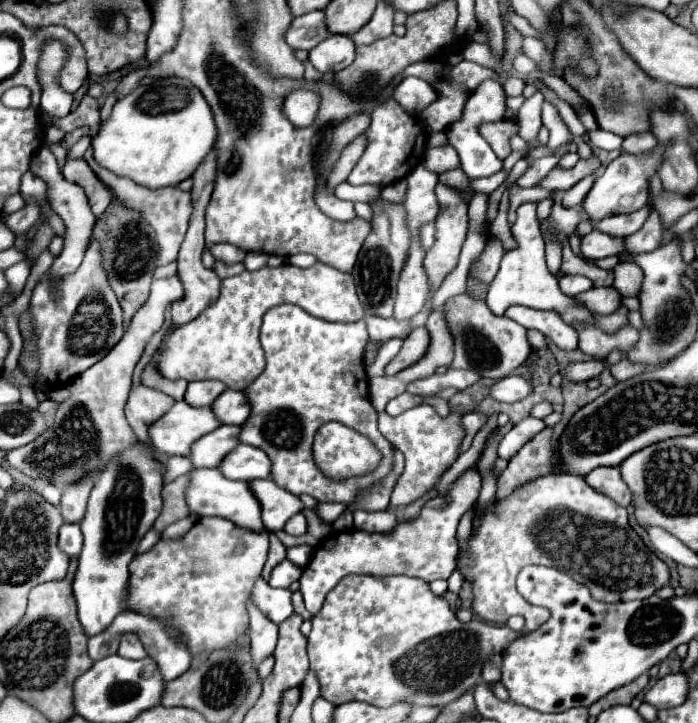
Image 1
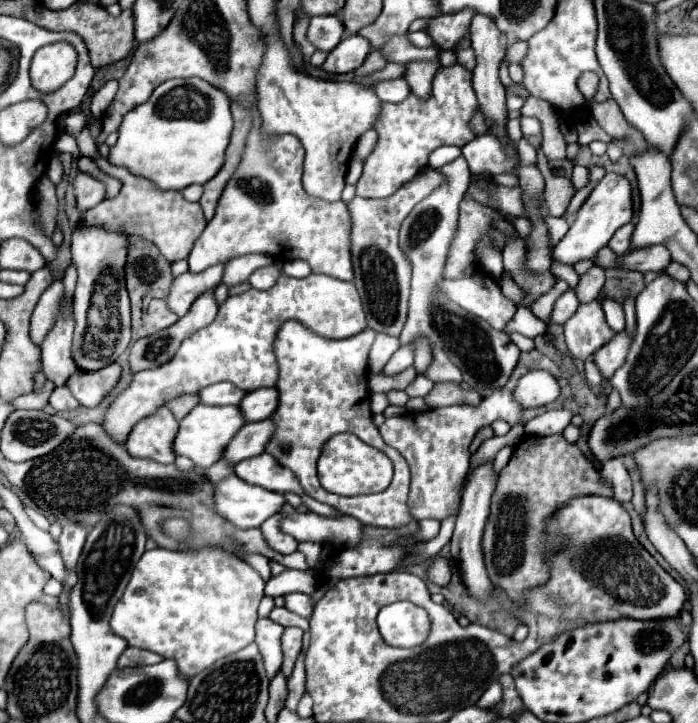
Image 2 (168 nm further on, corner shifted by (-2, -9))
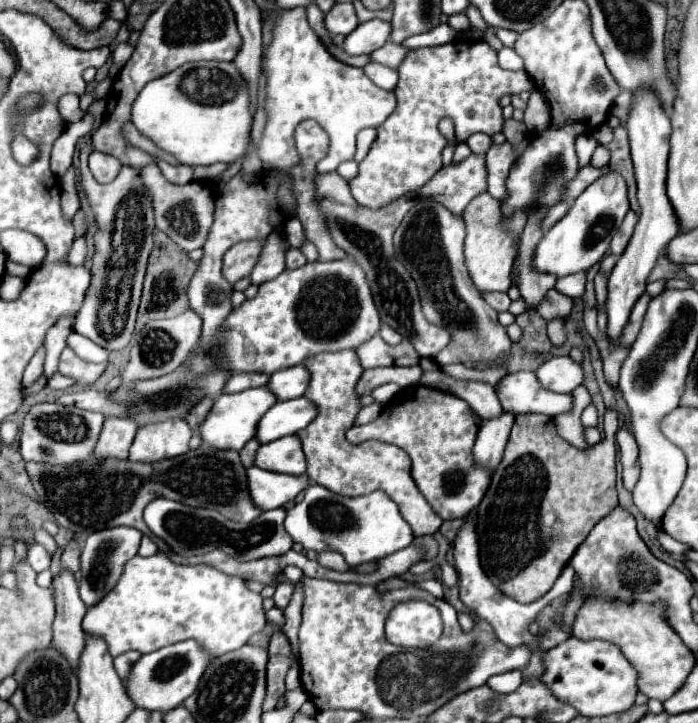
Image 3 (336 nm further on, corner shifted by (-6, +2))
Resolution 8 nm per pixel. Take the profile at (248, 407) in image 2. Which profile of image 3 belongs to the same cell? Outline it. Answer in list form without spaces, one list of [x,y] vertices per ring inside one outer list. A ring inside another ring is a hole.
[[[295,365],[289,369],[275,371],[267,385],[271,385],[271,391],[279,397],[279,401],[301,397],[309,385],[311,373],[305,365]]]

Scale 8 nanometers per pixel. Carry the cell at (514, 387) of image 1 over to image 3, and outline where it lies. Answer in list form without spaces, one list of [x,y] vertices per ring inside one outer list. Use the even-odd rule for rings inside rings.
[[[551,357],[535,371],[535,375],[545,389],[557,393],[571,393],[583,383],[583,367],[571,357]]]

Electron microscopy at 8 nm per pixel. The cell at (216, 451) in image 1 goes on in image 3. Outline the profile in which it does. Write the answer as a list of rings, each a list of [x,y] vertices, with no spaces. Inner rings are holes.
[[[289,399],[275,403],[259,421],[259,433],[255,435],[261,443],[281,439],[285,435],[295,435],[305,429],[317,417],[317,407],[307,399]]]

